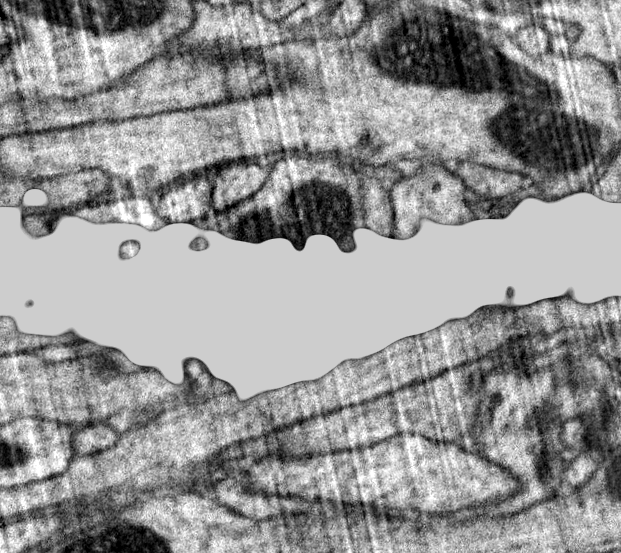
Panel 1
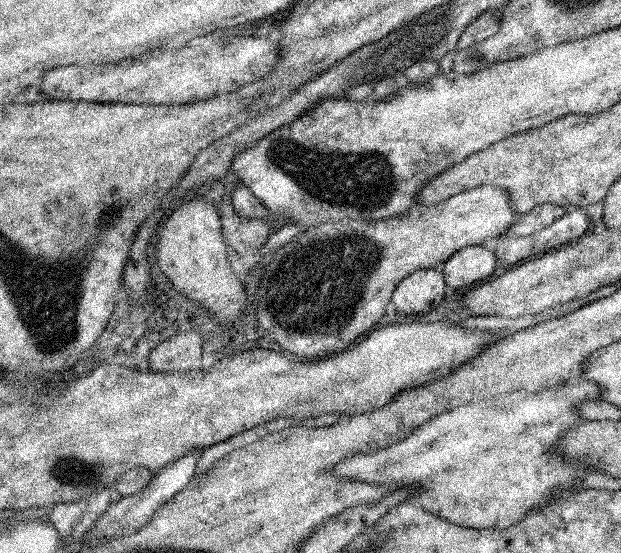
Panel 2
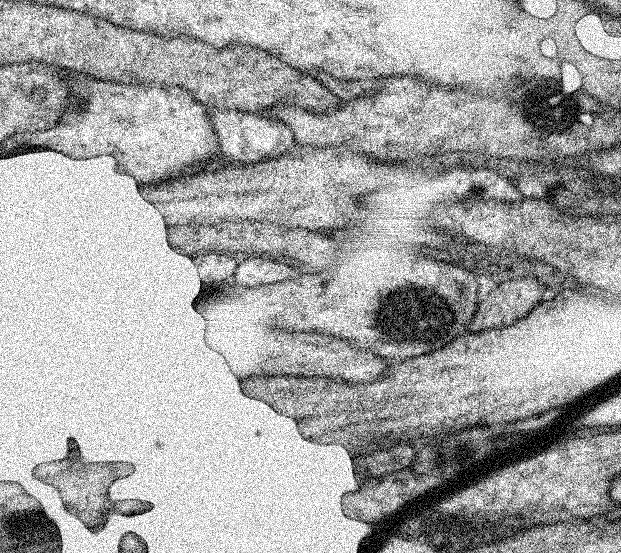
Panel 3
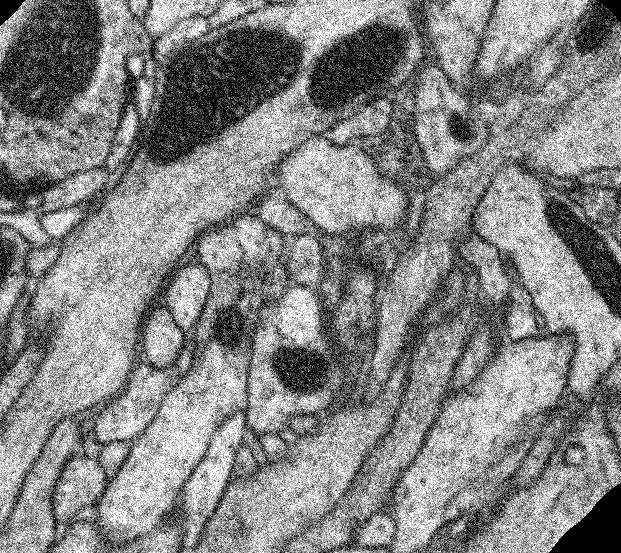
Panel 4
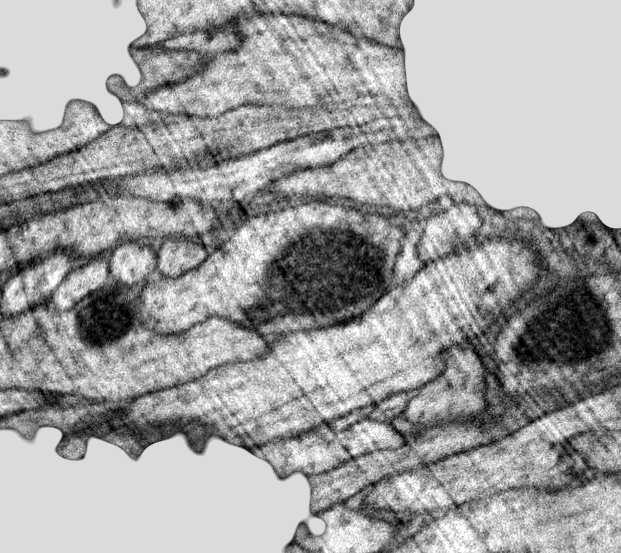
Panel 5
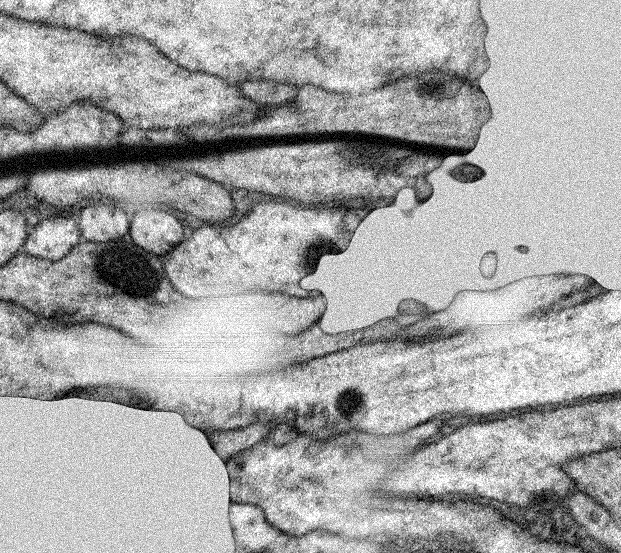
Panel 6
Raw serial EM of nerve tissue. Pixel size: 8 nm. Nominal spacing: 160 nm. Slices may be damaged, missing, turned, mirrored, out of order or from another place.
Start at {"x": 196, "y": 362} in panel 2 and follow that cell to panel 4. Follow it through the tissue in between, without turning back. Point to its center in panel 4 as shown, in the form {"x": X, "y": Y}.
{"x": 374, "y": 118}

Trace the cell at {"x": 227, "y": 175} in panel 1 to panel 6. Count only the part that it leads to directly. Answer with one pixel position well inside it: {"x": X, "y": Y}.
{"x": 157, "y": 229}

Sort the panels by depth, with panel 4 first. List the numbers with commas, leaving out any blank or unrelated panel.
4, 1, 2, 5, 3, 6

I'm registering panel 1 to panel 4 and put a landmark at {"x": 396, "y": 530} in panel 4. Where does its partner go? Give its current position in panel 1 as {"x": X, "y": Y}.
{"x": 220, "y": 486}

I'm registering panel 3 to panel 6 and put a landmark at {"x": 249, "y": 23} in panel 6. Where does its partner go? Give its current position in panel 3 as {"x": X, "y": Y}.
{"x": 353, "y": 29}

